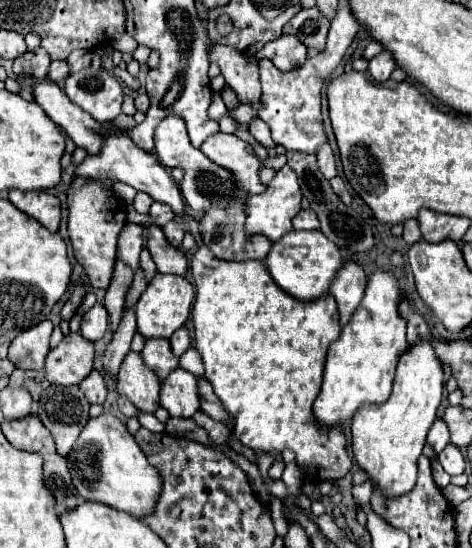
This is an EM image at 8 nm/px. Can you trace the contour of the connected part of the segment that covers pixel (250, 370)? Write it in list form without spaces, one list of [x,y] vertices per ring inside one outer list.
[[[207,247],[197,249],[191,271],[197,287],[193,307],[195,347],[205,361],[205,373],[215,395],[235,419],[235,435],[253,451],[295,451],[297,463],[303,467],[303,477],[313,483],[343,479],[353,467],[345,433],[343,429],[319,429],[313,417],[313,401],[319,395],[327,347],[341,331],[335,297],[325,293],[313,301],[299,301],[277,287],[263,263],[223,261]]]

